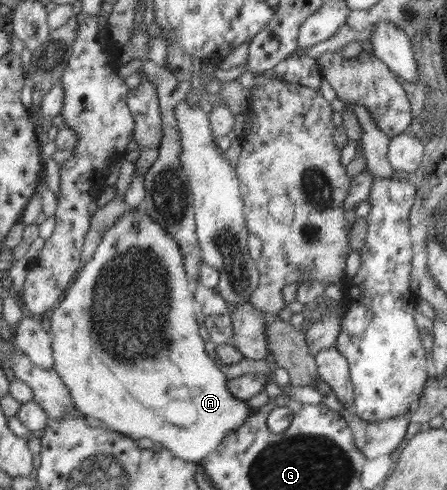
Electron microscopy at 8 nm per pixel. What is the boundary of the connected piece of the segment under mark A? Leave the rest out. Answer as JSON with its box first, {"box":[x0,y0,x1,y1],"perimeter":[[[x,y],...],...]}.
{"box":[50,209,252,462],"perimeter":[[[126,209],[120,219],[104,233],[92,259],[82,264],[82,271],[78,273],[75,282],[69,285],[62,299],[52,309],[50,331],[54,358],[53,370],[60,375],[64,385],[70,390],[75,409],[88,417],[104,421],[105,427],[136,441],[148,437],[153,442],[162,443],[164,448],[169,449],[176,457],[182,458],[184,461],[200,462],[203,457],[212,453],[223,442],[224,437],[243,424],[252,408],[248,408],[244,404],[244,400],[234,397],[229,392],[228,379],[219,368],[219,362],[212,360],[206,354],[205,341],[198,332],[200,324],[196,322],[195,318],[197,309],[194,291],[188,281],[178,243],[161,225],[156,224],[147,215],[143,215],[140,209],[137,211]]]}

